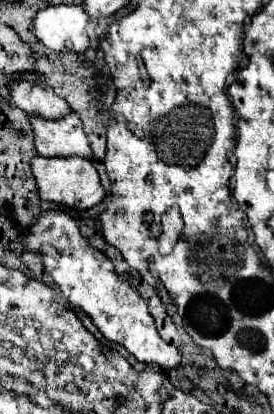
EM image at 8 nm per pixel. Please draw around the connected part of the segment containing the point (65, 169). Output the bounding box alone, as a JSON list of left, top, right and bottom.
[31,157,105,211]

